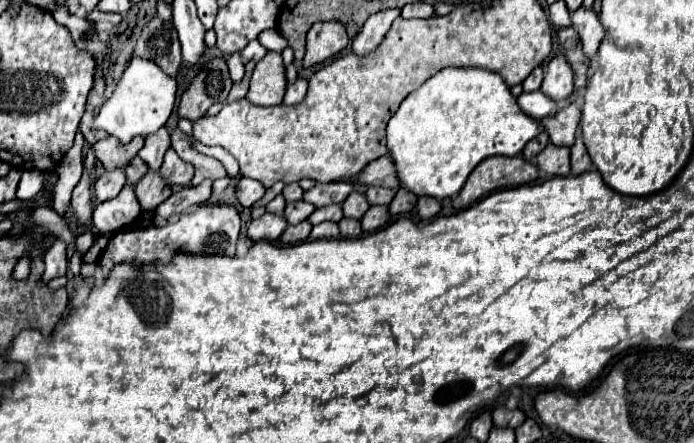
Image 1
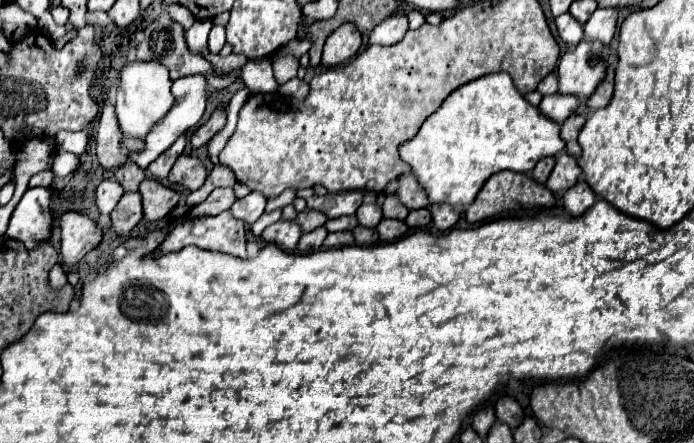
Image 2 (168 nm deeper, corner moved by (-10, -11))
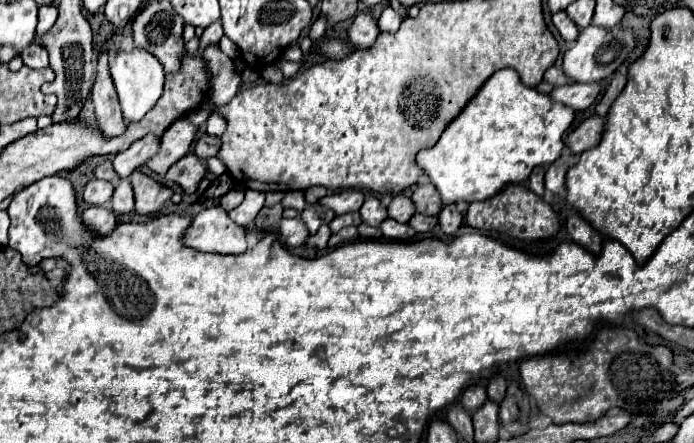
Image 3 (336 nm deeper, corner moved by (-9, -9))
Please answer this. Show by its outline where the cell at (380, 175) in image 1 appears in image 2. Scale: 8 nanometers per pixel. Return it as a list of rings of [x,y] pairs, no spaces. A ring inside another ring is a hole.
[[[412,172],[404,174],[398,178],[398,190],[396,190],[396,198],[408,208],[408,210],[416,210],[416,208],[426,208],[430,206],[428,198],[426,198],[426,192],[420,188],[420,194],[418,194],[418,182],[414,178]]]

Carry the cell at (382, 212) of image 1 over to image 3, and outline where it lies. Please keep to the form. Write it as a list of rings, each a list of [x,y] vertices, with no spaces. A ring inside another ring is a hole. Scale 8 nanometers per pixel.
[[[387,218],[383,224],[381,224],[381,230],[385,234],[385,238],[389,240],[413,240],[417,234],[415,230],[411,230],[409,224],[399,224],[391,218]]]

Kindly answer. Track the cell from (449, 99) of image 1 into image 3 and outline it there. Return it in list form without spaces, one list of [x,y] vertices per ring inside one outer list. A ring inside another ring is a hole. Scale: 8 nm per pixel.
[[[503,68],[495,72],[481,88],[483,90],[479,90],[477,96],[465,106],[465,110],[445,128],[439,142],[433,148],[421,150],[417,154],[417,164],[427,172],[427,176],[439,190],[443,204],[453,204],[457,200],[465,200],[465,202],[489,200],[509,184],[523,184],[533,168],[549,166],[551,162],[555,162],[561,156],[561,150],[565,146],[563,136],[571,128],[577,110],[587,110],[601,92],[601,86],[597,82],[591,84],[575,82],[555,88],[551,96],[539,94],[535,88],[527,88],[521,82],[519,74],[511,68]]]

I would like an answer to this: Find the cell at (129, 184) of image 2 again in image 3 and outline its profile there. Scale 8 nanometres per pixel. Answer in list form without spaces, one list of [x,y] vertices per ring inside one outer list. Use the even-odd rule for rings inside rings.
[[[107,160],[107,162],[101,162],[101,164],[93,170],[93,174],[95,174],[95,178],[107,180],[107,182],[111,182],[111,184],[115,184],[115,186],[119,184],[119,176],[115,176],[115,172],[113,172],[109,160]]]

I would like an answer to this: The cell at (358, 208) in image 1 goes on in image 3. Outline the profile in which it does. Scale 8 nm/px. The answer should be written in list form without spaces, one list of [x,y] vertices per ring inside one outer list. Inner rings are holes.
[[[367,196],[365,204],[361,206],[359,212],[361,212],[363,222],[371,224],[371,226],[379,226],[387,218],[387,208],[377,196]]]

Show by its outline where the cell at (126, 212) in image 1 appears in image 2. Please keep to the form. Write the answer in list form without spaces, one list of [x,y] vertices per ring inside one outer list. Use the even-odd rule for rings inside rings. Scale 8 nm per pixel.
[[[126,192],[110,214],[112,230],[118,236],[128,236],[142,220],[142,198],[138,192]]]

